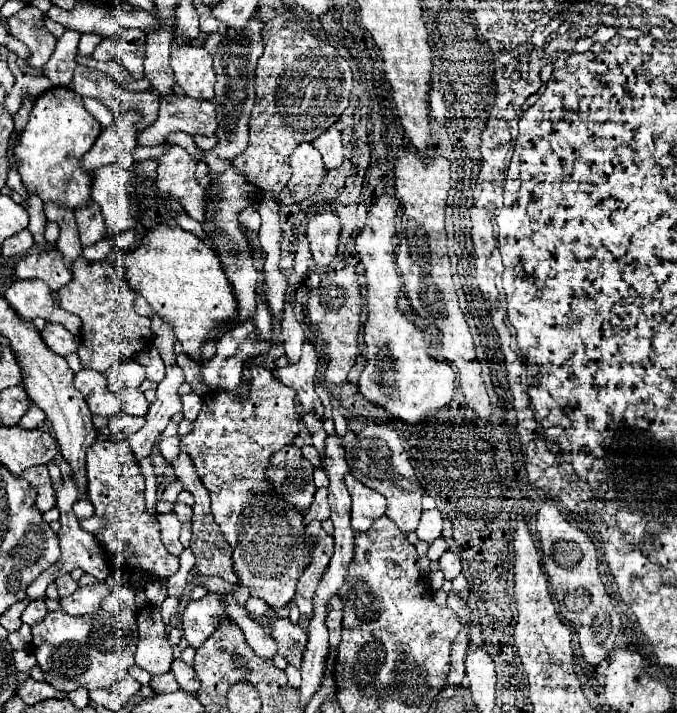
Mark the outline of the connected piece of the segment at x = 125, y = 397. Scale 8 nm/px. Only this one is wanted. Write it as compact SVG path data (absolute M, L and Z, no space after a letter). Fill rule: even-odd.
M124 389L120 393L120 409L124 413L144 417L148 413L148 407L150 407L150 403L146 401L146 397L140 389Z

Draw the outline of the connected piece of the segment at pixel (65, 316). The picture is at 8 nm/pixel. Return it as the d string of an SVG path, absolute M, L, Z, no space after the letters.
M30 279L30 281L14 281L10 289L4 293L6 301L22 319L36 319L42 317L48 323L64 325L72 335L80 331L80 319L76 315L66 313L58 305L54 305L52 291L44 281Z

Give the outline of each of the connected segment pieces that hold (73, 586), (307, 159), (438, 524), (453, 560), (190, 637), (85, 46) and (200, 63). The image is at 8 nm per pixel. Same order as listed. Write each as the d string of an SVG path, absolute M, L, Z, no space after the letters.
M62 575L62 577L56 581L56 587L58 587L60 597L68 597L68 595L72 595L72 593L78 589L78 583L76 583L70 575Z
M302 143L290 155L290 165L294 169L288 185L280 191L282 205L294 205L318 191L326 179L326 167L322 167L322 155L312 143Z
M438 509L424 511L416 533L418 533L418 539L426 541L426 543L432 543L434 539L438 539L440 533L442 533L442 515L440 515L440 511Z
M446 551L442 557L440 557L440 571L446 575L446 579L456 579L462 571L462 565L460 565L460 557L454 555L452 551Z
M208 593L198 601L190 601L182 613L184 639L192 647L200 647L226 617L226 605L220 601L218 593Z
M84 33L80 37L78 44L78 54L83 57L90 57L92 51L96 49L96 45L102 41L100 35L94 35L94 33Z
M182 45L174 47L170 57L176 83L194 99L212 99L216 75L212 69L210 53L204 45Z

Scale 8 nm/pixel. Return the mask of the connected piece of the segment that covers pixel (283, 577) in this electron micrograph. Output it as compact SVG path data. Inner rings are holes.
M250 365L250 385L246 379L242 379L242 385L232 391L214 391L202 399L202 409L198 419L194 421L194 429L180 437L180 449L186 453L196 473L202 481L202 485L210 491L212 497L212 515L214 521L220 525L224 539L232 547L232 561L234 571L244 587L250 589L252 597L264 599L270 607L282 609L286 607L296 593L296 583L306 569L306 563L312 561L310 547L306 545L304 531L304 513L292 505L288 505L284 499L280 499L274 493L274 487L270 487L266 471L270 467L270 457L280 451L282 447L290 445L294 437L300 431L300 415L296 407L296 395L294 389L286 387L282 381L278 381L270 369ZM240 391L248 391L246 399L238 399Z

